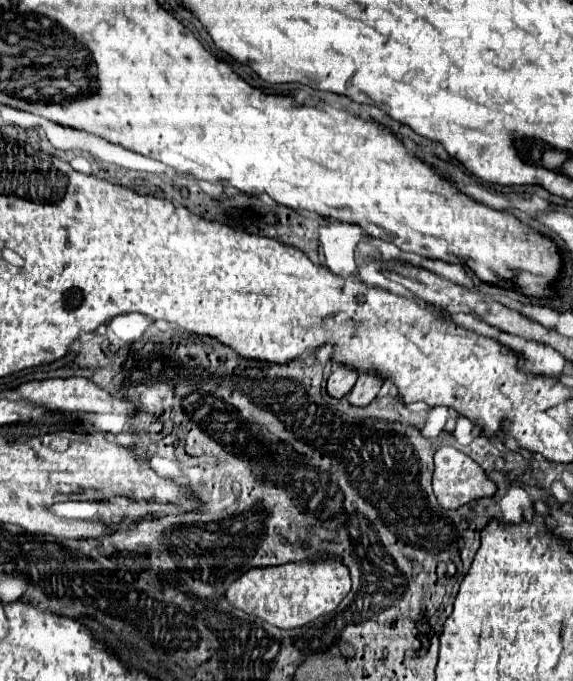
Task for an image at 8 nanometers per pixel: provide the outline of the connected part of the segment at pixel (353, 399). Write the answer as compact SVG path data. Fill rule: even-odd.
M359 373L359 379L349 391L347 399L351 405L369 405L377 397L381 385L383 383L379 381L379 377L371 377L371 373Z

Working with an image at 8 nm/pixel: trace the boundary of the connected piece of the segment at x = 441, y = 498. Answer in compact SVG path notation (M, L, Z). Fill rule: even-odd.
M441 447L435 453L435 473L433 473L433 491L443 509L457 509L481 497L491 497L495 493L495 483L485 475L483 467L475 463L469 455L457 451L455 447Z

